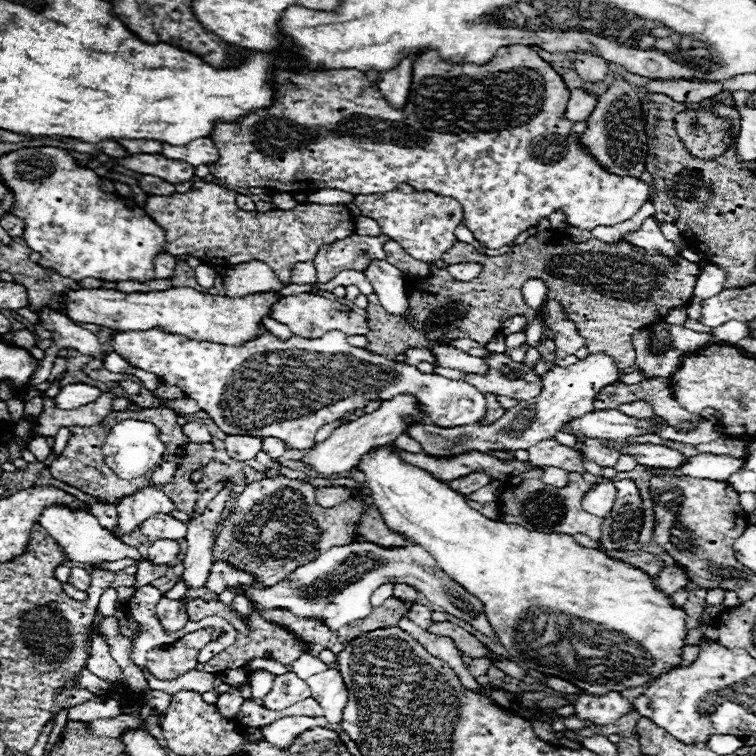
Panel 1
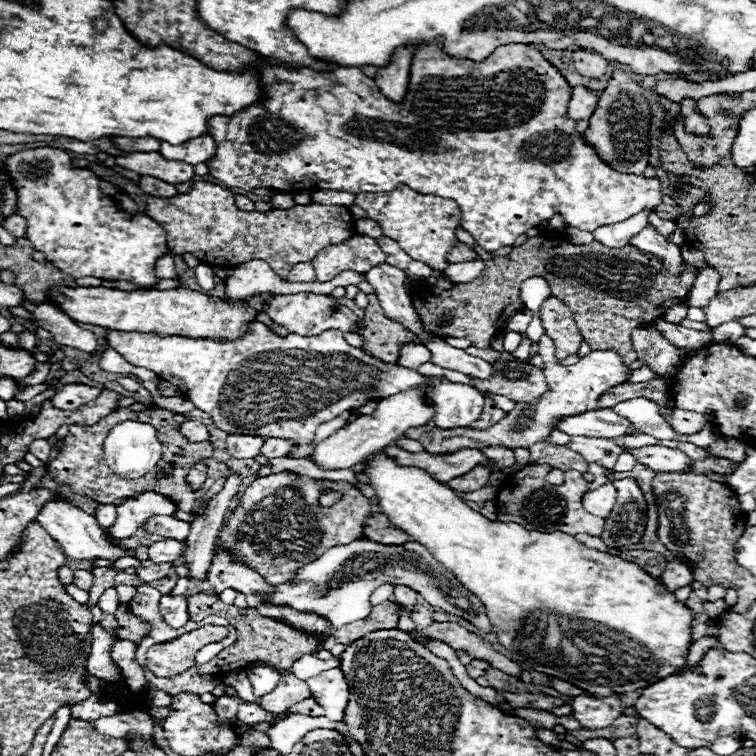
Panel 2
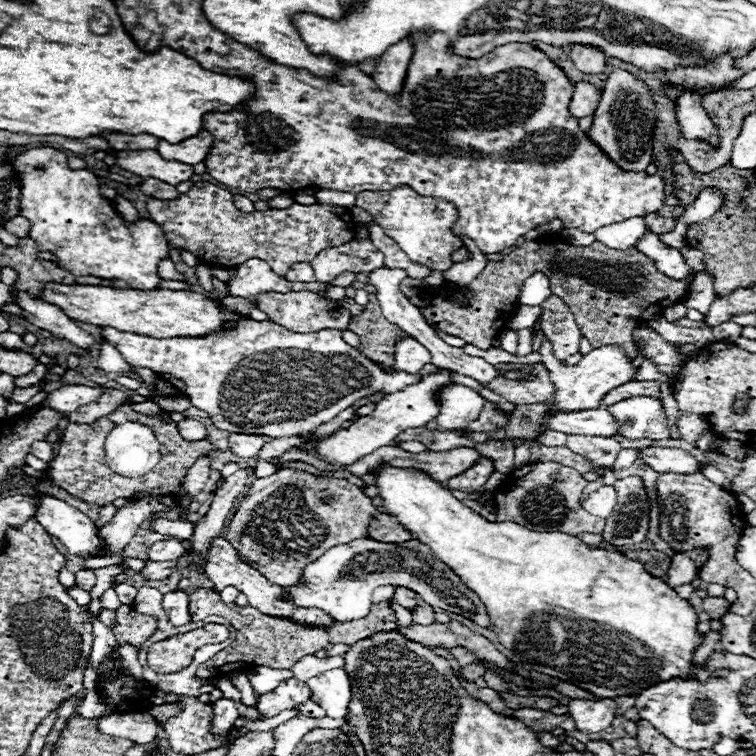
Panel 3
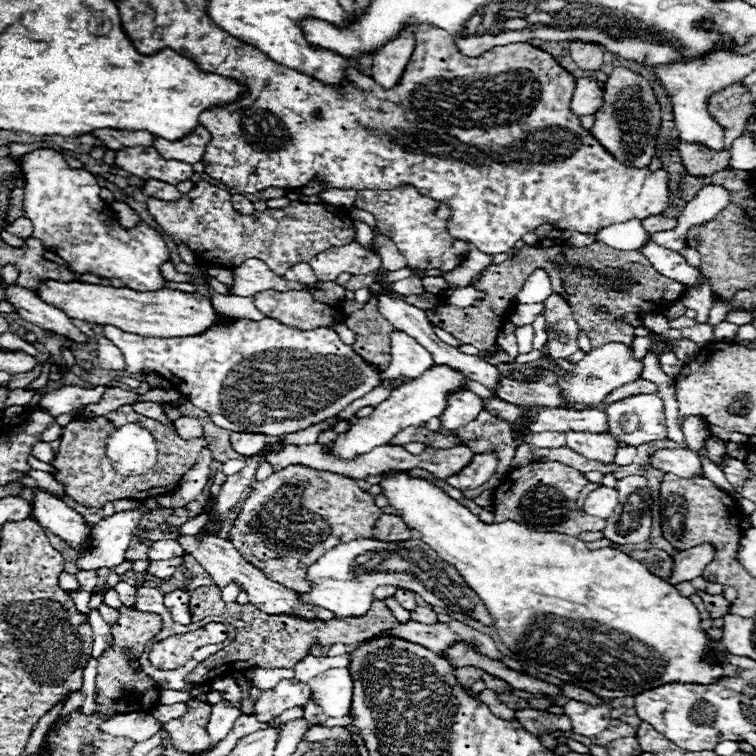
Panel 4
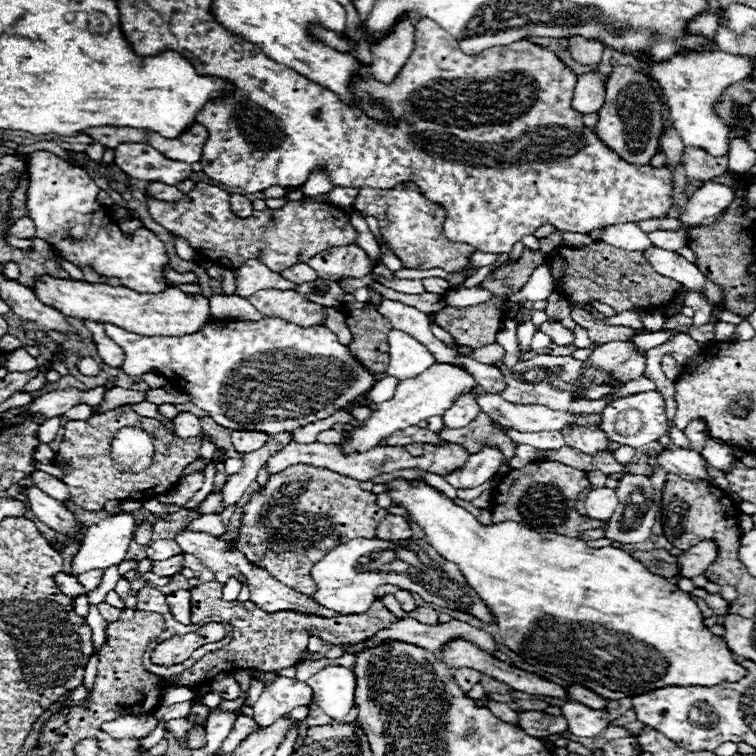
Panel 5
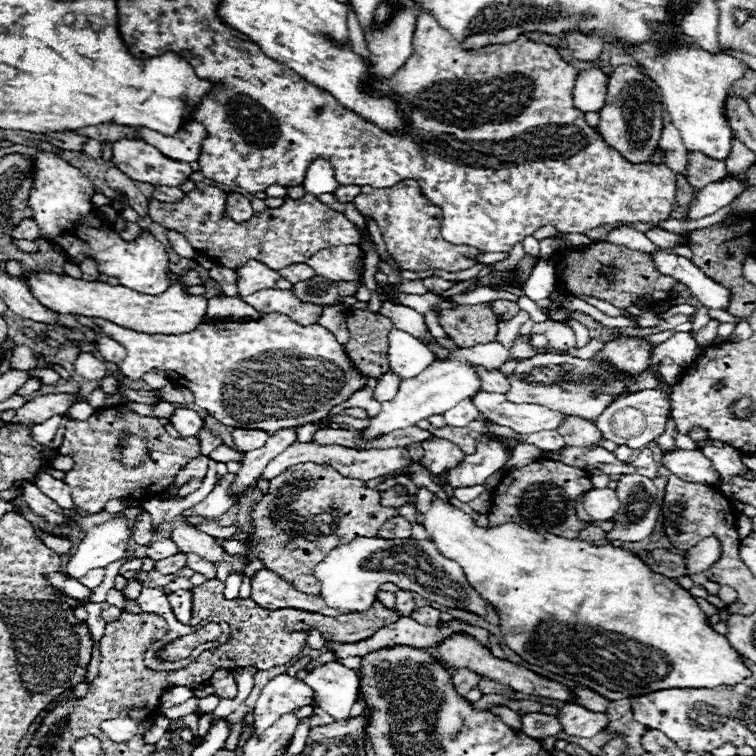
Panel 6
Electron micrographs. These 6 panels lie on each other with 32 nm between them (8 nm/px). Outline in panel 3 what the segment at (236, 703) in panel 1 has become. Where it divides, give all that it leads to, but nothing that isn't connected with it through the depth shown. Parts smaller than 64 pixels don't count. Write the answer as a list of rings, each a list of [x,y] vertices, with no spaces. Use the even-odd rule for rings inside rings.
[[[220,698],[218,702],[212,704],[214,706],[214,722],[212,722],[212,730],[218,734],[224,734],[232,728],[234,720],[238,718],[238,708],[236,702],[230,702],[230,698]]]

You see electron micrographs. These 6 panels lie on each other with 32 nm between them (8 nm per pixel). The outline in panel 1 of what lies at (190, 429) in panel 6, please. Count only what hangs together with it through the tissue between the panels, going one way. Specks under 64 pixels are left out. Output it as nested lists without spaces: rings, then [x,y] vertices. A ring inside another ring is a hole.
[[[188,422],[186,426],[182,426],[182,432],[196,444],[204,444],[204,442],[212,442],[212,436],[208,432],[208,426],[202,422]]]

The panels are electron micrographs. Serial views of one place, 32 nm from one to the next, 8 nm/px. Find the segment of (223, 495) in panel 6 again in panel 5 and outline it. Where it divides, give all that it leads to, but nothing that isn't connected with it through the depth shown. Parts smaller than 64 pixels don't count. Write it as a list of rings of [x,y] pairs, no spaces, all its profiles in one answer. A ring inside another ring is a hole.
[[[210,494],[202,504],[198,514],[220,514],[222,512],[222,494]]]

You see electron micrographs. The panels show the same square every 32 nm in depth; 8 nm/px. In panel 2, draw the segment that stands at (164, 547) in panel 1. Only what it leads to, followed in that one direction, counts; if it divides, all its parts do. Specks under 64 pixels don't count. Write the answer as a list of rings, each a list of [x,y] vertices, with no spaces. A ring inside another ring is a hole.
[[[160,540],[160,542],[154,542],[148,548],[148,556],[152,562],[156,564],[162,564],[162,562],[174,562],[178,556],[182,554],[182,544],[178,540]]]

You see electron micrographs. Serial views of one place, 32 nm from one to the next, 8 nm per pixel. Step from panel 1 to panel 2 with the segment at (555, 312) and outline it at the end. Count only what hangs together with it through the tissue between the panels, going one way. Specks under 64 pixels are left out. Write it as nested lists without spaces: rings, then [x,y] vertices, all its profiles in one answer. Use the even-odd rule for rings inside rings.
[[[548,298],[540,306],[540,318],[546,334],[554,340],[555,356],[558,360],[578,352],[584,338],[580,336],[572,314],[558,298]]]

